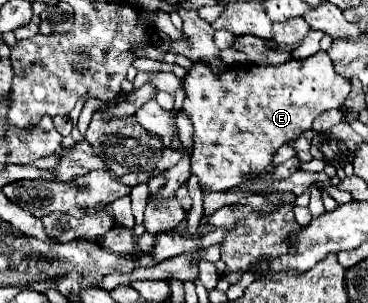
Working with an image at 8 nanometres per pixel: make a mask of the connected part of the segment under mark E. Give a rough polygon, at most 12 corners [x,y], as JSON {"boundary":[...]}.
{"boundary":[[326,51],[190,69],[206,193],[246,181],[350,93]]}

